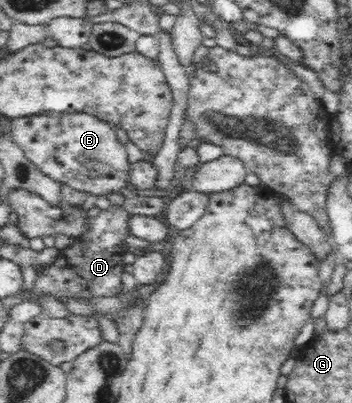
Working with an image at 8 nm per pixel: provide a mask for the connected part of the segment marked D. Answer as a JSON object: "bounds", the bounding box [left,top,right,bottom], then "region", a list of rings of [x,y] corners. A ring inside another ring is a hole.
{"bounds":[33,204,135,302],"region":[[[112,204],[111,208],[102,210],[90,222],[89,230],[81,239],[74,240],[71,246],[67,246],[58,252],[57,258],[53,260],[52,264],[43,268],[39,275],[37,275],[36,283],[33,288],[36,291],[47,292],[56,299],[59,298],[61,302],[73,300],[73,298],[119,298],[124,299],[125,290],[123,290],[123,254],[127,252],[127,238],[133,236],[129,220],[133,220],[135,215],[127,212],[121,205]]]}

